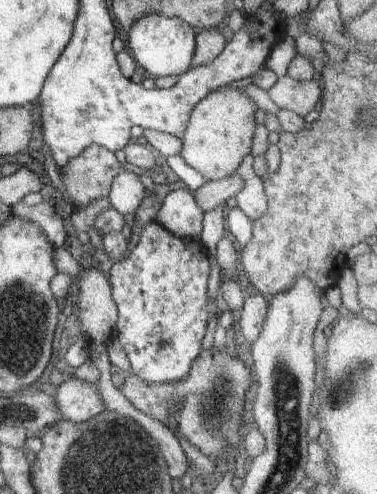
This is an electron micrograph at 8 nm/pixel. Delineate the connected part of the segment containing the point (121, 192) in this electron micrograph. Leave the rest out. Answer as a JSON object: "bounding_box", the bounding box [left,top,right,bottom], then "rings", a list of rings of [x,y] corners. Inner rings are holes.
{"bounding_box":[109,170,146,215],"rings":[[[123,170],[113,179],[109,201],[121,215],[135,214],[145,192],[146,188],[141,182],[140,175]]]}

